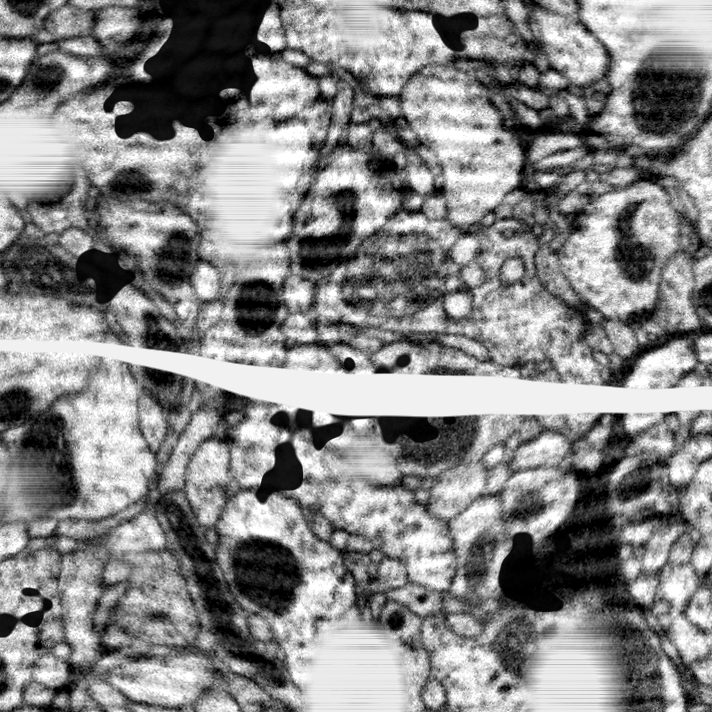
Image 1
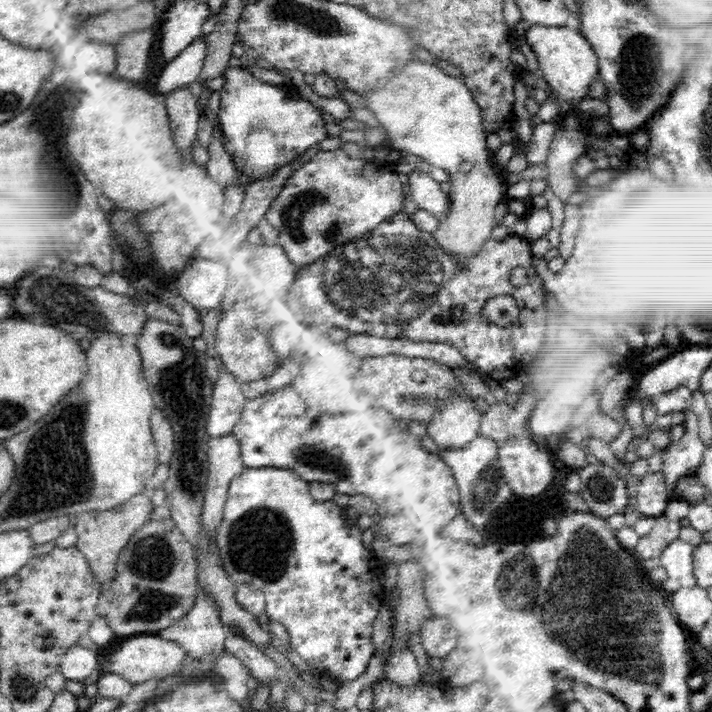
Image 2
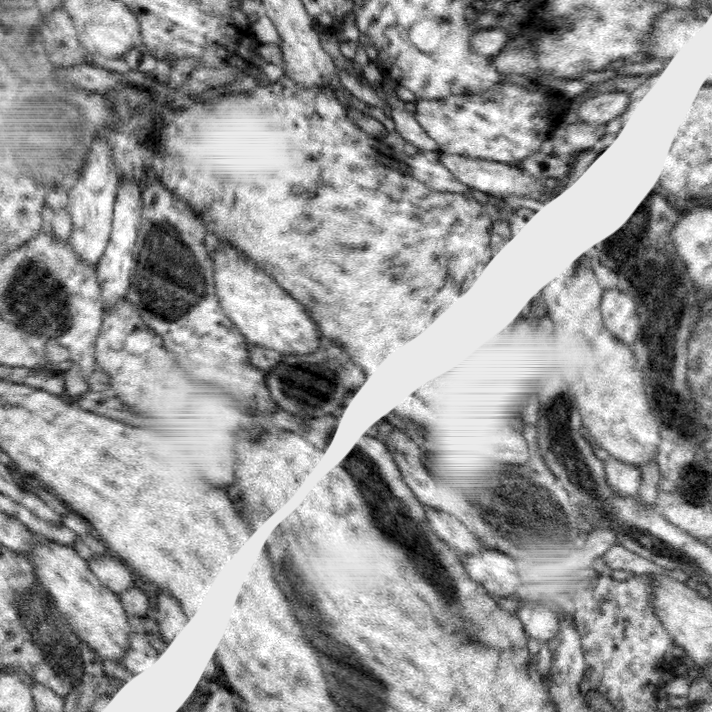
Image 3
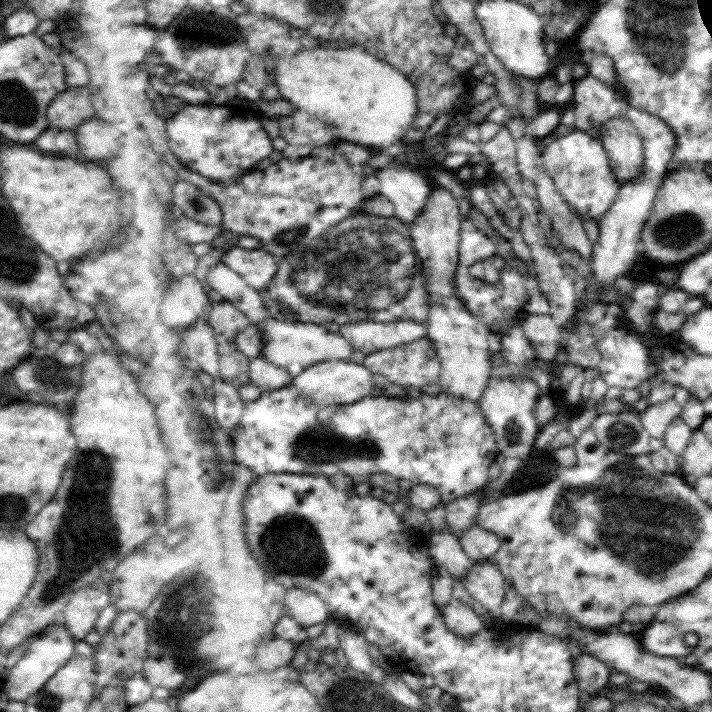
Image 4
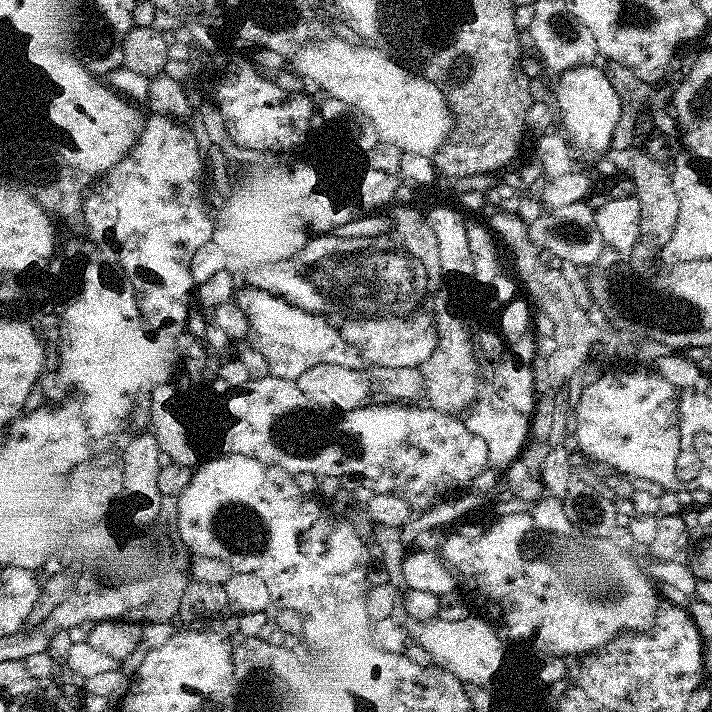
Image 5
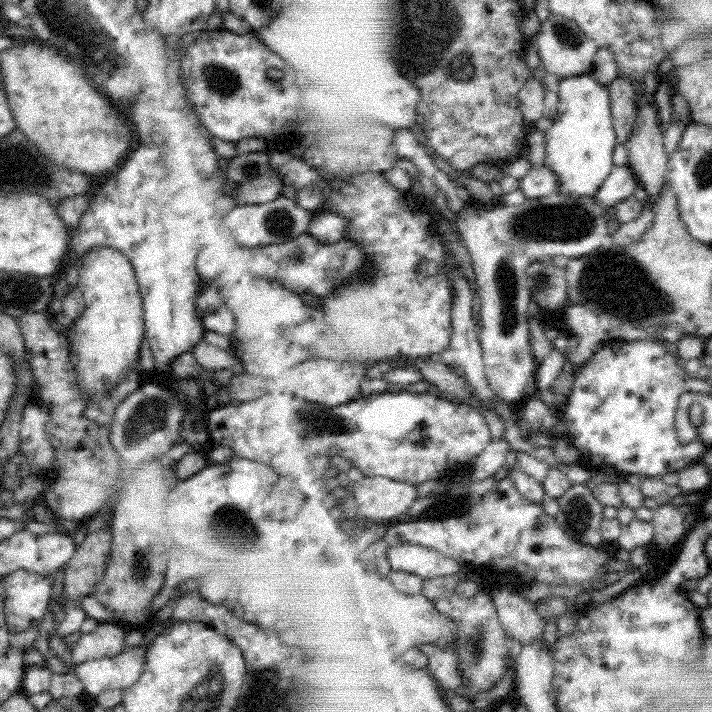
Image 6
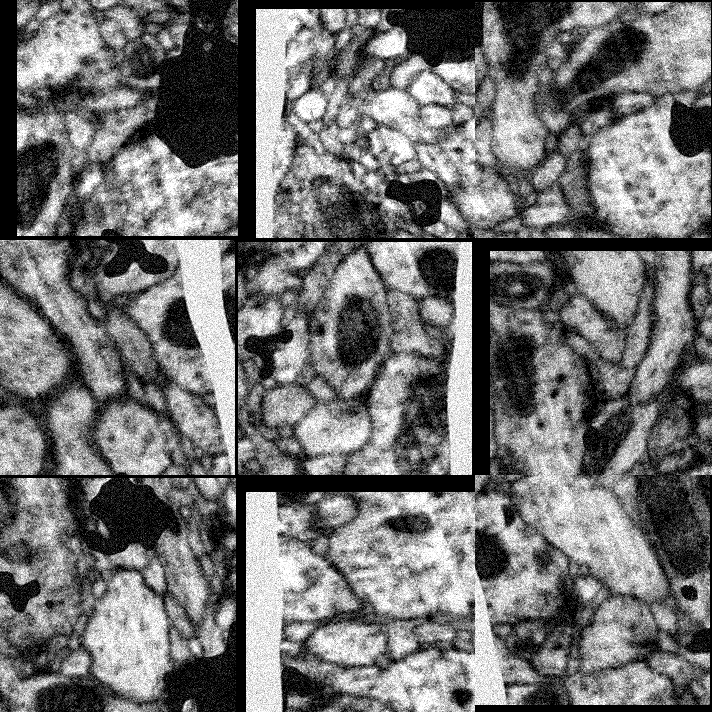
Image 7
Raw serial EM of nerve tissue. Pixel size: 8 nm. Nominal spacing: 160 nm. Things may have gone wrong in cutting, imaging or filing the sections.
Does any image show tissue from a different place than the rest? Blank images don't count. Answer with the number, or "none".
3

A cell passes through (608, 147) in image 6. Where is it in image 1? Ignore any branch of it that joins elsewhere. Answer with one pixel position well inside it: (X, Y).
(576, 54)

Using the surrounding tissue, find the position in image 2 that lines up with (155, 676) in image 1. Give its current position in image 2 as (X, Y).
(162, 661)

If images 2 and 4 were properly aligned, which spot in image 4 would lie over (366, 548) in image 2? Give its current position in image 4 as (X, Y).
(404, 526)

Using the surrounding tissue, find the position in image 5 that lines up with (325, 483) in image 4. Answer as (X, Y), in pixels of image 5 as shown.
(296, 482)

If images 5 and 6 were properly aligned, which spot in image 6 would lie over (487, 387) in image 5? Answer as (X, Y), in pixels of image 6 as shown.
(483, 378)

